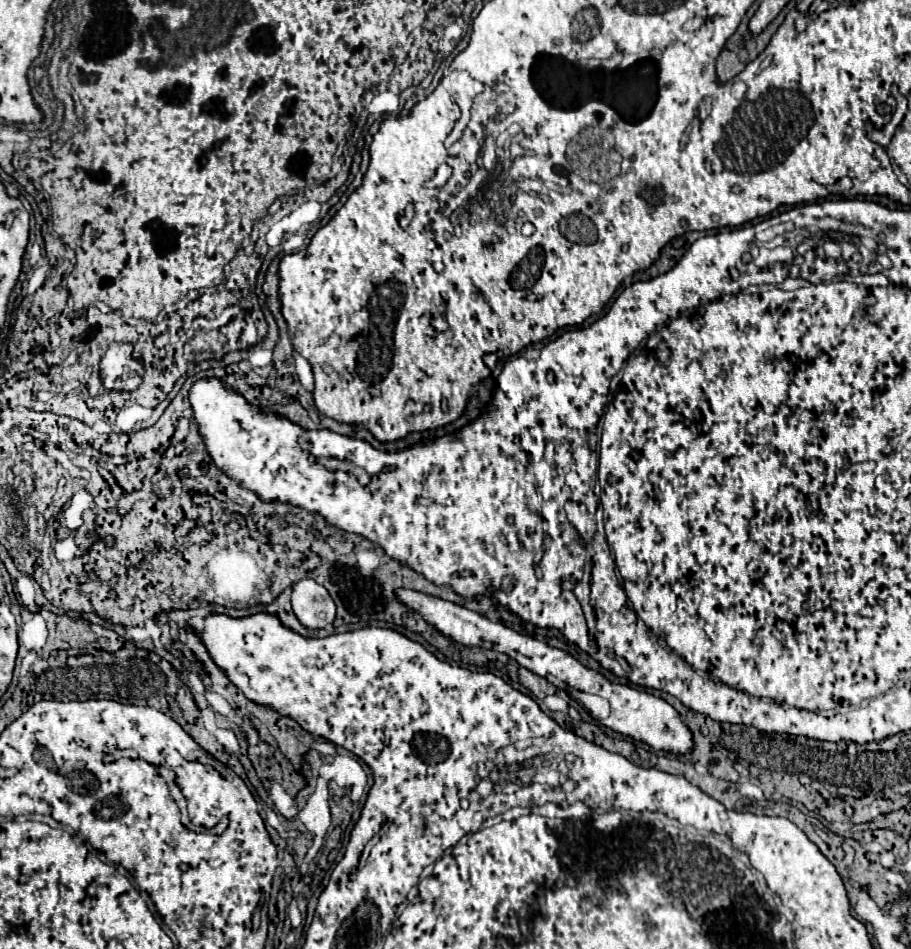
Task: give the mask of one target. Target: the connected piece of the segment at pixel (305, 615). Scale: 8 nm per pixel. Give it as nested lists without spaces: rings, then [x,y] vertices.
[[[302,579],[292,591],[292,609],[298,621],[308,629],[324,629],[336,617],[336,605],[330,593],[314,579]]]

